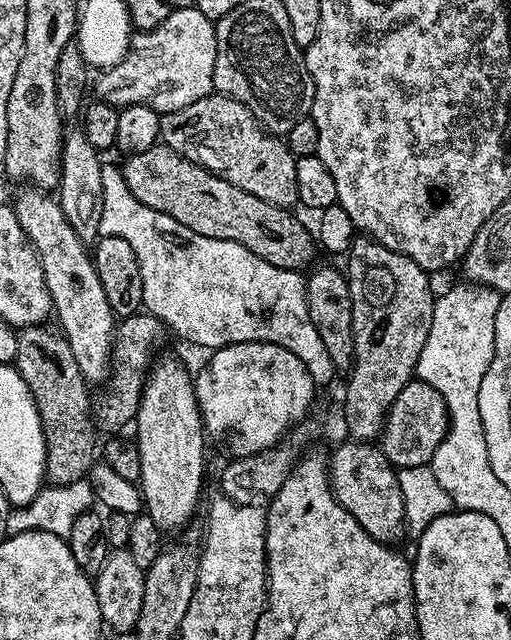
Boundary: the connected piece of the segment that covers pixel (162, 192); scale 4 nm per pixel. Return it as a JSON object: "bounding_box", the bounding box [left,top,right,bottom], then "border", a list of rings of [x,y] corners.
{"bounding_box":[120,144,317,272],"border":[[[164,144],[147,148],[147,152],[130,154],[124,161],[120,171],[131,196],[135,196],[139,204],[179,220],[179,224],[191,228],[191,232],[242,244],[261,260],[284,270],[299,272],[314,261],[313,254],[317,251],[314,235],[286,207],[267,204]]]}

